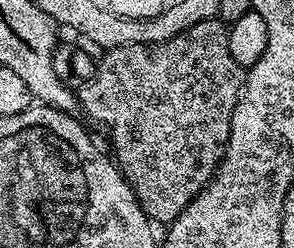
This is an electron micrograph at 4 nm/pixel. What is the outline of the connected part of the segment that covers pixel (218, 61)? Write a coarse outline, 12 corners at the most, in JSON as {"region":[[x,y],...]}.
{"region":[[219,18],[107,49],[78,104],[144,212],[216,174],[245,69]]}

